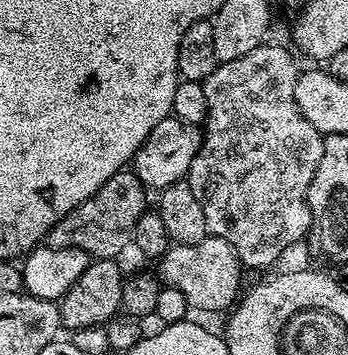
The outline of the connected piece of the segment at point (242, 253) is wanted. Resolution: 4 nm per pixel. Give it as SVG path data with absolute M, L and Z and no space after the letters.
M264 42L256 50L248 50L248 54L244 54L244 58L221 61L218 68L212 70L212 74L208 74L206 80L201 81L204 86L204 98L208 98L208 114L204 125L202 145L196 158L192 158L188 177L192 191L196 194L196 199L200 202L200 207L204 212L204 222L207 224L209 235L224 238L224 242L228 242L232 246L232 250L236 250L238 259L247 269L266 268L269 264L270 267L277 265L280 254L284 254L284 250L288 250L288 246L292 246L292 242L307 239L312 225L306 195L308 194L308 186L316 174L316 166L322 157L322 141L324 139L323 133L318 132L316 126L312 126L312 122L308 122L308 118L304 118L300 114L294 101L296 78L300 71L300 65L294 61L295 53L289 47L286 49L282 44L270 43Z

